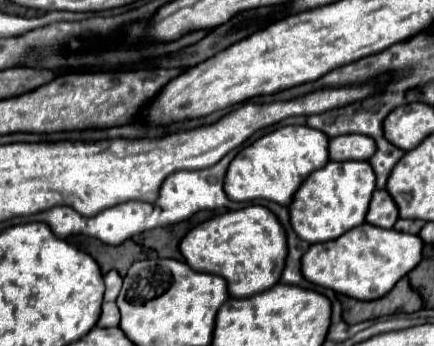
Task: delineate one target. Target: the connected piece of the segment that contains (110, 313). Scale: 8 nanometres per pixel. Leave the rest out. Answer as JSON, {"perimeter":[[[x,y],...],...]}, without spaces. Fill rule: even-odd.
{"perimeter":[[[104,302],[102,314],[100,314],[100,320],[96,326],[108,328],[108,326],[118,326],[118,322],[120,322],[120,310],[118,310],[116,302]]]}

